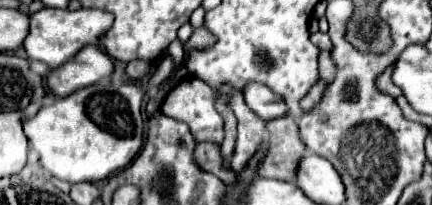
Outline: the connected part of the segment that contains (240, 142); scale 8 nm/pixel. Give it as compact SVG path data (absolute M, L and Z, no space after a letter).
M224 84L219 92L229 97L229 105L232 105L232 111L238 119L238 139L236 139L236 147L234 147L234 157L232 157L232 169L236 175L240 175L244 171L244 167L248 165L248 161L256 155L256 151L260 149L268 129L266 129L266 121L262 117L258 117L252 109L246 107L246 103L242 101L242 93L234 91L234 89Z

